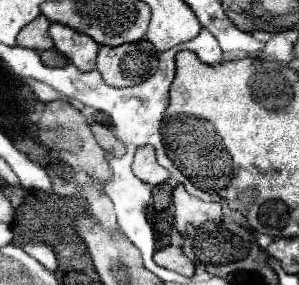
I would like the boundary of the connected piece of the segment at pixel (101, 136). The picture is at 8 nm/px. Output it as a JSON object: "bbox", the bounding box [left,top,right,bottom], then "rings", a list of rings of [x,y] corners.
{"bbox":[92,124,126,156],"rings":[[[92,124],[92,132],[96,136],[96,142],[100,142],[100,146],[104,146],[104,150],[108,150],[108,154],[124,156],[124,152],[126,152],[124,144],[112,134],[110,128],[106,128],[102,124]]]}

